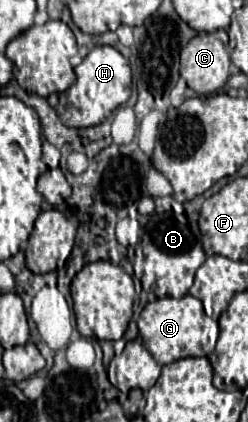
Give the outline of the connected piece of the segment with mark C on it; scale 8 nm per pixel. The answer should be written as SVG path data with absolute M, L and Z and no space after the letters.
M217 30L211 34L197 34L181 50L181 76L185 78L187 86L191 90L195 90L197 94L211 94L211 92L217 92L219 88L225 86L225 82L229 78L229 66L231 66L227 42L229 42L227 32Z

